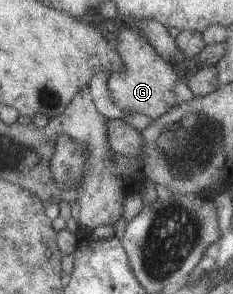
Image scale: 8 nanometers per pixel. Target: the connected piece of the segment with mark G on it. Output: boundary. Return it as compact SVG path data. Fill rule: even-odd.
M120 21L119 25L117 44L114 47L124 70L107 76L109 96L113 104L124 114L138 113L157 119L178 104L173 96L173 86L177 80L181 80L182 69L163 60L133 26L129 27L123 21Z

